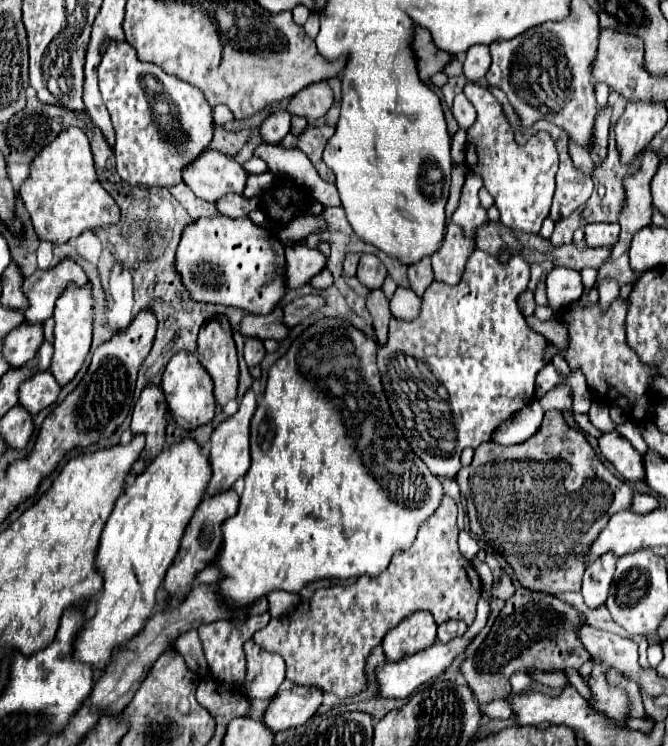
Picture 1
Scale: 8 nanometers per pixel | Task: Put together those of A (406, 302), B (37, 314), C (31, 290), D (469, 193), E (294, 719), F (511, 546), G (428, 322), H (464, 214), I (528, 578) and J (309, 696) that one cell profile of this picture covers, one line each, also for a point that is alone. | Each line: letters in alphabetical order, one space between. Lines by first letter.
A
B C
D H
E J
F I
G

